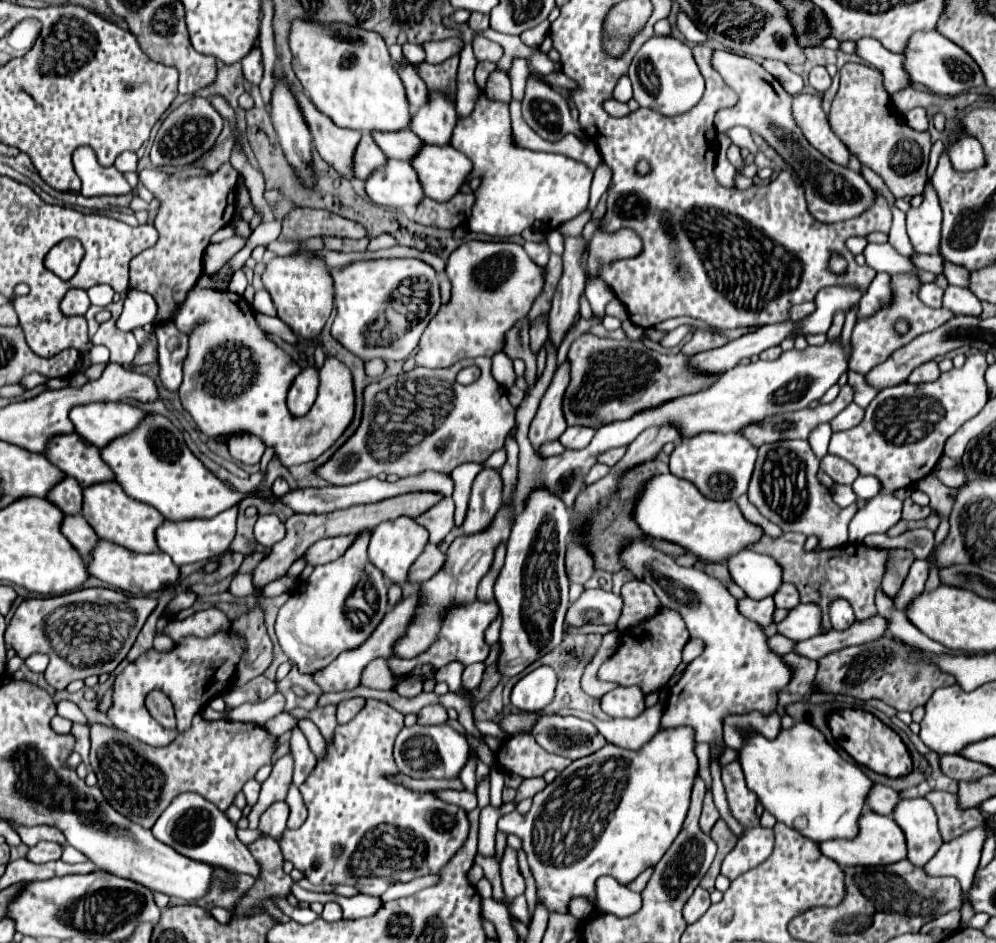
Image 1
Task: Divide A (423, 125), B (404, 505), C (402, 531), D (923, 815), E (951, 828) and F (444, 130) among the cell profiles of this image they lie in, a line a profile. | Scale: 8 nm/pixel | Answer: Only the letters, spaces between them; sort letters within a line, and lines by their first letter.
A F
B
C
D
E

